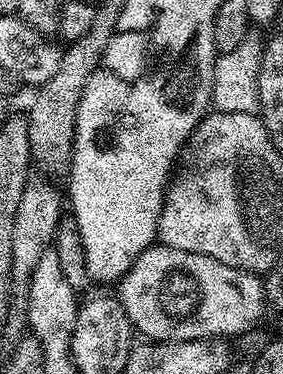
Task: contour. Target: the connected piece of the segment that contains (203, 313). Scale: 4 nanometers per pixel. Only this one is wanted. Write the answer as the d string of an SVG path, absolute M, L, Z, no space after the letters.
M160 244L150 246L148 250L143 251L140 256L134 260L129 271L119 279L119 285L116 289L117 288L118 290L115 290L116 297L120 298L123 308L129 317L129 322L133 325L134 331L136 331L138 335L145 334L141 336L154 342L190 342L191 340L199 340L200 338L213 340L218 336L229 336L225 334L241 334L244 330L251 329L264 314L267 314L265 284L256 273L247 270L236 270L206 254L183 252L182 250L176 250L170 246L162 246Z

